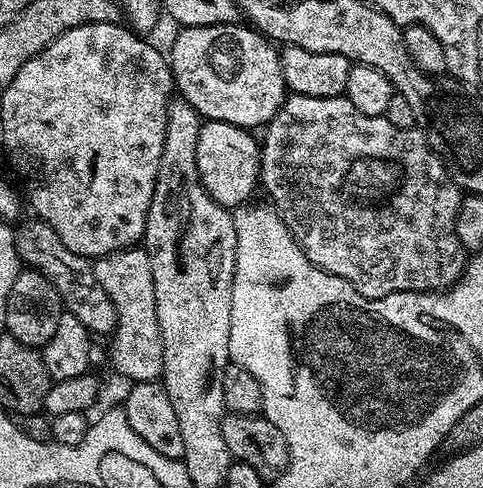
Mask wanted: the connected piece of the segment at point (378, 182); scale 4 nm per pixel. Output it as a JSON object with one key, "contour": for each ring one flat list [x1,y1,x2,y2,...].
{"contour":[[288,94,285,95,278,114,274,114,274,118,266,125,263,132,264,140,262,136,260,144,260,184,268,191,267,199,278,209,290,234,303,248,306,258,310,258,312,264,350,282,350,286,354,286,354,290,358,290,358,294,362,294,368,300,386,298,395,292,439,292,451,288,460,281,466,263,466,249,458,242,456,233,456,219,462,190,452,181,440,157,433,152,419,128,394,126,394,122,390,122,387,115,362,114,362,110,358,110,354,102,350,102,345,95,334,98,310,98]]}

